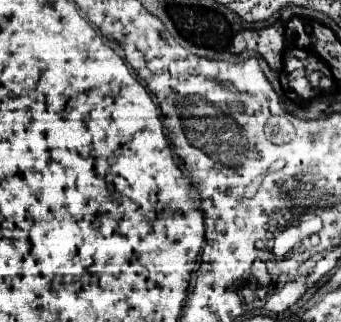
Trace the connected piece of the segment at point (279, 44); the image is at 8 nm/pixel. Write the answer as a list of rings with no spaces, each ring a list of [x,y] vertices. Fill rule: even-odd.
[[[279,20],[273,26],[241,30],[241,34],[237,32],[235,38],[231,40],[231,52],[233,54],[239,54],[243,50],[259,52],[273,70],[279,70],[283,54],[283,32],[285,26]]]

